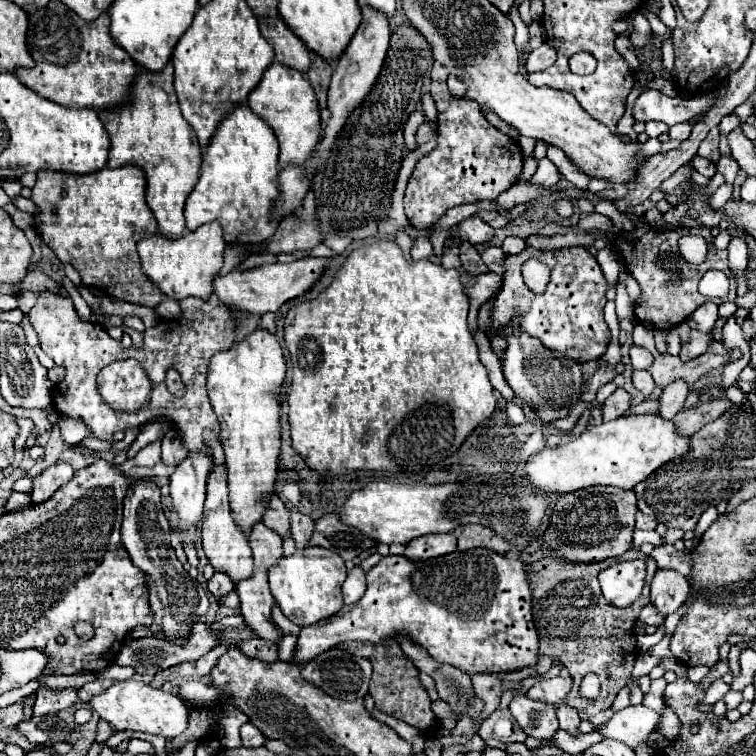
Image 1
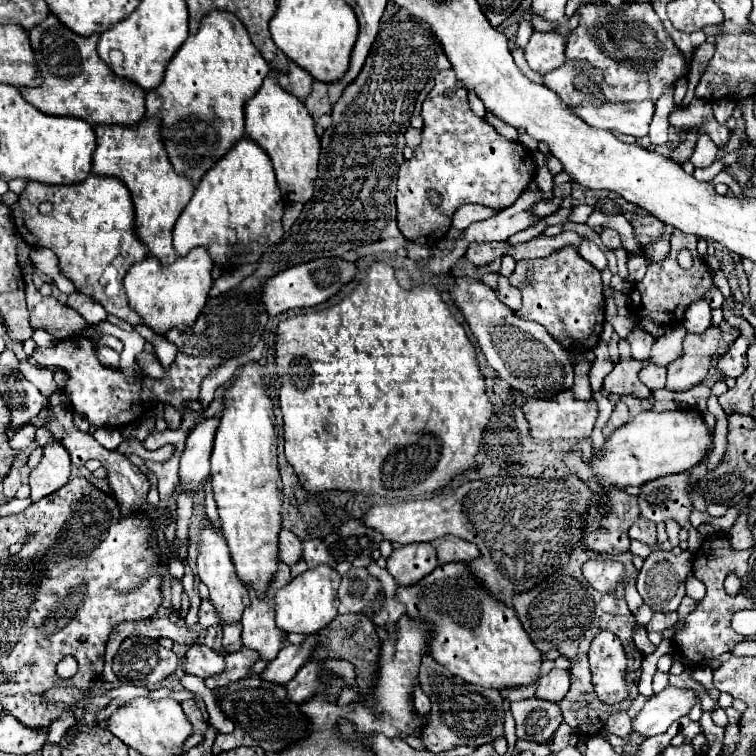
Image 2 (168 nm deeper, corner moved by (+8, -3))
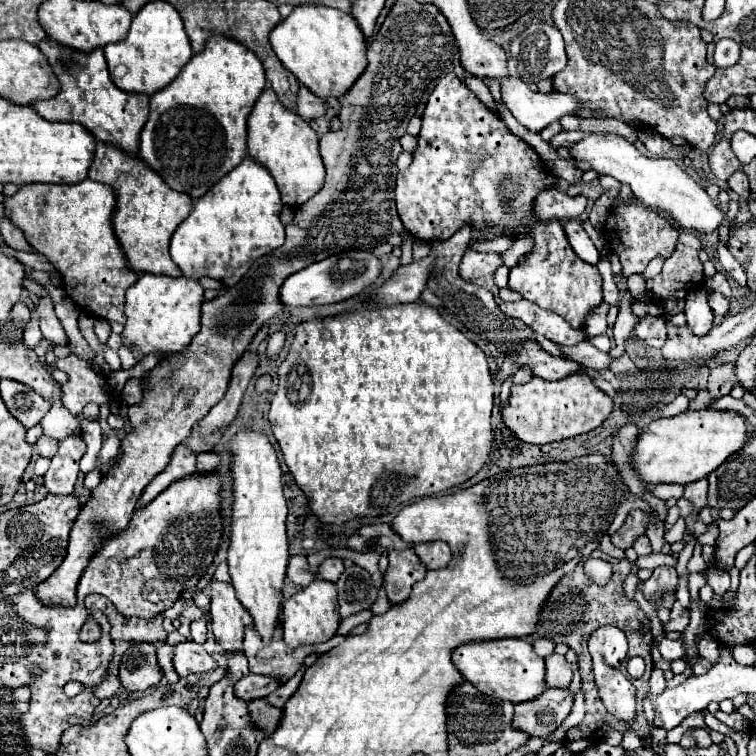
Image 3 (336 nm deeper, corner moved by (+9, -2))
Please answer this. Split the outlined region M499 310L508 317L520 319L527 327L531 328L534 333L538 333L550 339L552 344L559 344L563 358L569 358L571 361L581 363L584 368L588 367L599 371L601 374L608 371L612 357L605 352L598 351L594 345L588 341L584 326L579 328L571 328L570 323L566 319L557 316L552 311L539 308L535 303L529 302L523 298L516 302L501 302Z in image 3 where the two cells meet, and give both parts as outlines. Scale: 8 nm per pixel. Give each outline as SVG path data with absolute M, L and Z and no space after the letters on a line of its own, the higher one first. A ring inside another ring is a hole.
M523 298L516 302L501 302L499 310L508 317L520 319L534 333L550 339L552 344L574 346L588 337L584 326L571 328L566 319Z
M588 339L574 346L559 345L563 358L569 358L571 361L581 363L584 368L588 367L599 371L601 374L608 371L612 357L605 352L598 351L594 345L591 345Z

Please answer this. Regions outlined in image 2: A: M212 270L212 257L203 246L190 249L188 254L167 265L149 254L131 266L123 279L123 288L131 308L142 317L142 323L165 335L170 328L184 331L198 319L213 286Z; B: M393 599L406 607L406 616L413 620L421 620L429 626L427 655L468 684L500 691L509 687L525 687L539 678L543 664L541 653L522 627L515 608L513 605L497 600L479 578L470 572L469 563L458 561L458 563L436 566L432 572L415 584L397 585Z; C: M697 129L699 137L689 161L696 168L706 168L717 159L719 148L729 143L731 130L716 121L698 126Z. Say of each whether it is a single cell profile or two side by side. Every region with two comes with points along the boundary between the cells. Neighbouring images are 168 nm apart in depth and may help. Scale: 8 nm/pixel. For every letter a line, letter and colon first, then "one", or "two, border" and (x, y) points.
A: one
B: one
C: two, border (699, 135), (705, 133), (719, 147)

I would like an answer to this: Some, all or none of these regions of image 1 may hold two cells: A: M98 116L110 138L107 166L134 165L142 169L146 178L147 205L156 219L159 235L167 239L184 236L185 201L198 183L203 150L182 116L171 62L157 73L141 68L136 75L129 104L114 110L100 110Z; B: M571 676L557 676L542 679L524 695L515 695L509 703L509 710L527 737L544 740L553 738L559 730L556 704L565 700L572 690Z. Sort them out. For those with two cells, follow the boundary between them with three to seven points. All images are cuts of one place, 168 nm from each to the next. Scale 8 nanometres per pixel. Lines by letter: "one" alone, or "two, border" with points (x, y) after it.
A: one
B: two, border (525, 695), (533, 699), (555, 704)

